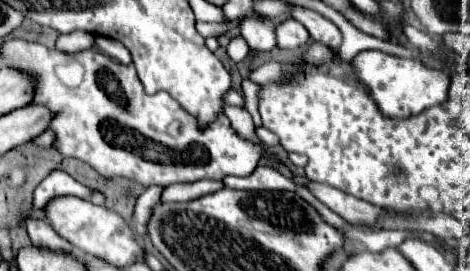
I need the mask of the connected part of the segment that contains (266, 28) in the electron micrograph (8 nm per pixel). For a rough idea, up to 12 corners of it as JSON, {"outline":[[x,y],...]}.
{"outline":[[244,19],[240,29],[248,47],[276,47],[270,19]]}

